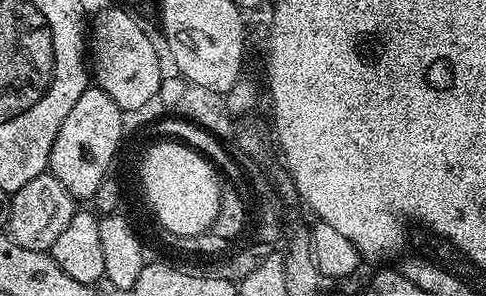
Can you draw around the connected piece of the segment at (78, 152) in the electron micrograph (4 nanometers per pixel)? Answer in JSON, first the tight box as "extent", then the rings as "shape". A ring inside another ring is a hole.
{"extent":[48,86,126,201],"shape":[[[89,86],[82,98],[74,102],[70,114],[66,114],[66,122],[62,122],[58,138],[54,138],[48,167],[52,176],[58,178],[58,182],[62,182],[62,186],[66,186],[66,190],[77,201],[91,201],[102,180],[110,175],[111,168],[108,167],[120,148],[120,139],[126,136],[123,114],[124,110],[97,86]]]}

